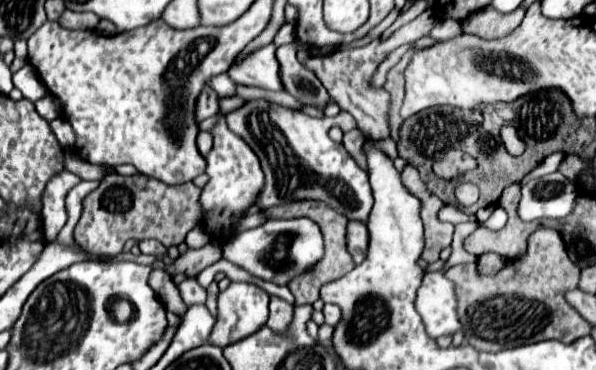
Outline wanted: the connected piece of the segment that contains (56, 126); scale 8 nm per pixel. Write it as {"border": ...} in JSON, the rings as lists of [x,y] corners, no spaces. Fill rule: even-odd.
{"border":[[[57,117],[57,119],[49,121],[49,127],[55,133],[55,137],[61,143],[61,147],[73,147],[73,129],[63,117]]]}

